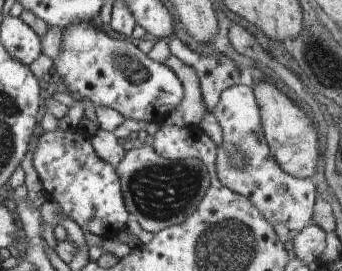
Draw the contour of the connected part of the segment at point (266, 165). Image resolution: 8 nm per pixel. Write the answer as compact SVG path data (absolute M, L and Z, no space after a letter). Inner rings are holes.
M239 83L227 88L221 92L219 101L211 112L216 117L223 132L223 142L216 148L216 170L219 181L236 194L249 199L273 227L283 223L291 231L291 234L303 231L305 227L309 226L309 221L311 221L314 212L316 200L314 181L312 178L295 178L291 174L285 173L274 160L262 130L260 107L252 87ZM235 152L241 152L244 155L244 163L239 168L230 162Z

